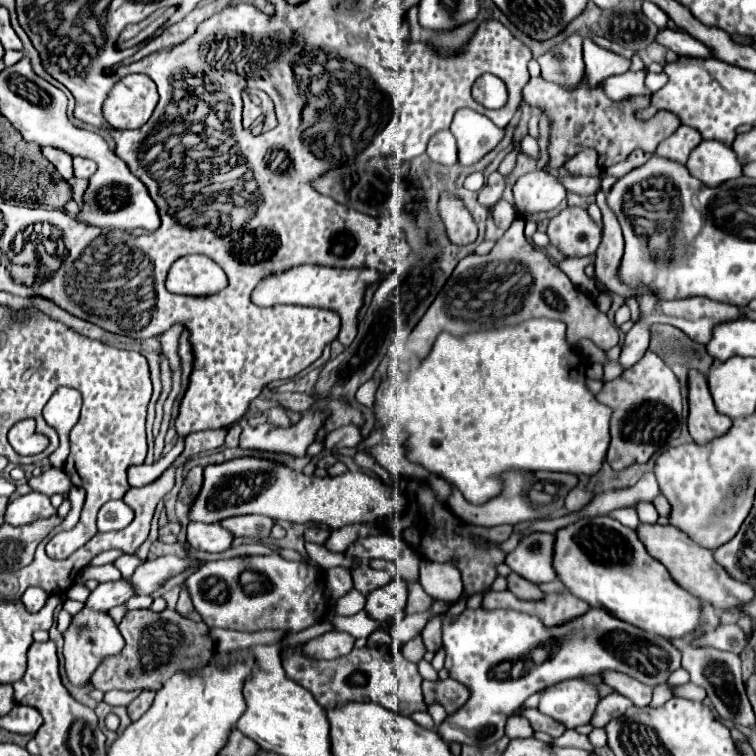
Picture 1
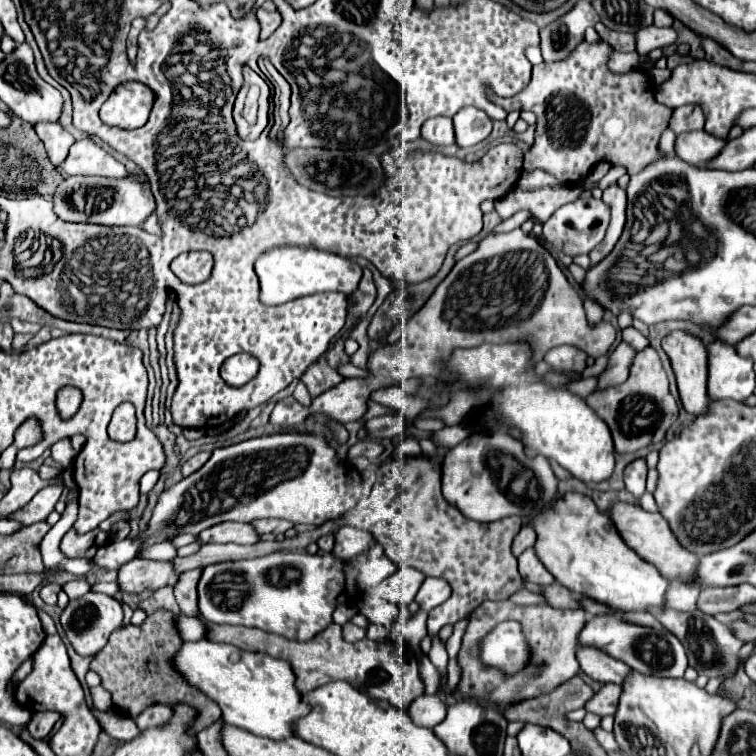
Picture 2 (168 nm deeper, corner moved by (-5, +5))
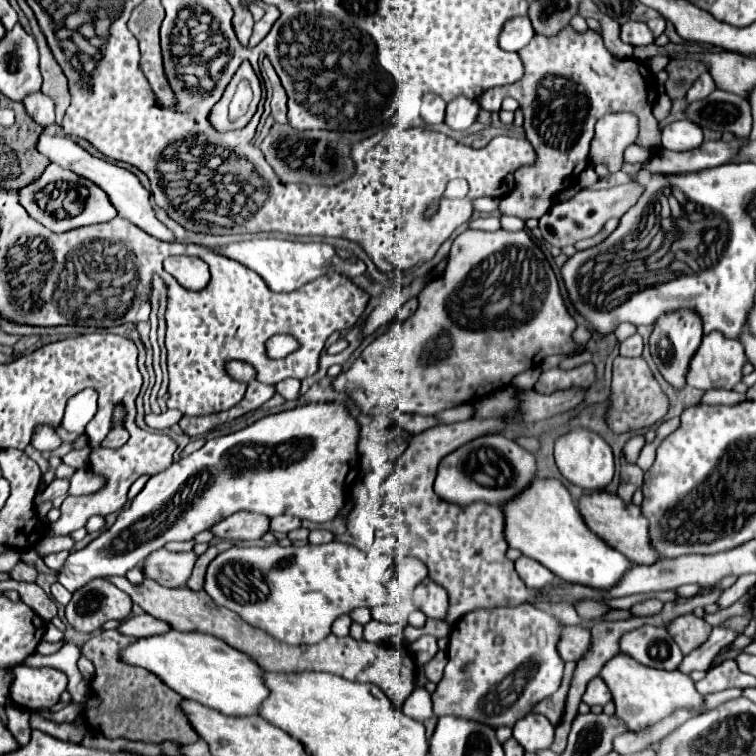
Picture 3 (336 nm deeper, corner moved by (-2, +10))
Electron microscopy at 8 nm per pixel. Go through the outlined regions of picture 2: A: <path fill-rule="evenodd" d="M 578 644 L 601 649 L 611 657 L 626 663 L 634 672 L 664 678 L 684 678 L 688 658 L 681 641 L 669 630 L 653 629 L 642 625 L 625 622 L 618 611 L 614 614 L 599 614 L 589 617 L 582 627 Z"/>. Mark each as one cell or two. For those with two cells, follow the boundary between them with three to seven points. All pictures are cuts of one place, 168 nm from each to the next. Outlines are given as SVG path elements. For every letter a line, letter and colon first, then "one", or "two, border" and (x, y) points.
A: one

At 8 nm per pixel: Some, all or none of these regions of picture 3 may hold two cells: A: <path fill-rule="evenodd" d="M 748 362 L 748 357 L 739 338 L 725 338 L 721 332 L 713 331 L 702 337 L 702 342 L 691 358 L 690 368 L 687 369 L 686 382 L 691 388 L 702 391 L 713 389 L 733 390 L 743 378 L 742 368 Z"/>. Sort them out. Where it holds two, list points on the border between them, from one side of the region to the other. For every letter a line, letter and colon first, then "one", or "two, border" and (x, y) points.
A: one

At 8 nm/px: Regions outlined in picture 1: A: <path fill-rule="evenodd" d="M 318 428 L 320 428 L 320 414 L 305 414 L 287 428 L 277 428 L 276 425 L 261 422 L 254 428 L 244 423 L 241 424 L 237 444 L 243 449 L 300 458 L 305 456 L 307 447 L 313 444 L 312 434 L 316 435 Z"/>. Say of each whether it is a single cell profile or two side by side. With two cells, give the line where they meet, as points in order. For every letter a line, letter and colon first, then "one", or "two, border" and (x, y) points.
A: one

